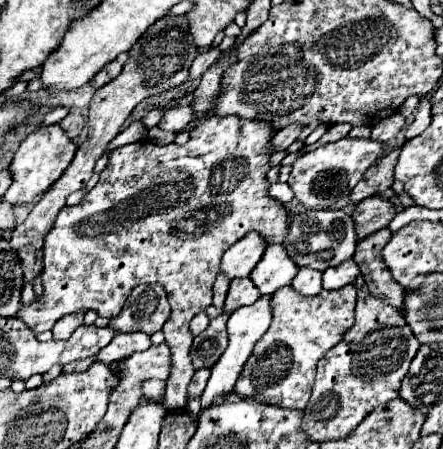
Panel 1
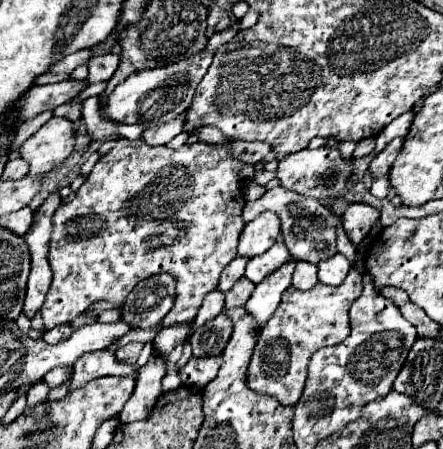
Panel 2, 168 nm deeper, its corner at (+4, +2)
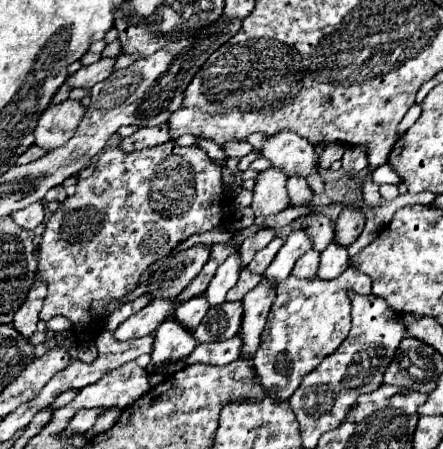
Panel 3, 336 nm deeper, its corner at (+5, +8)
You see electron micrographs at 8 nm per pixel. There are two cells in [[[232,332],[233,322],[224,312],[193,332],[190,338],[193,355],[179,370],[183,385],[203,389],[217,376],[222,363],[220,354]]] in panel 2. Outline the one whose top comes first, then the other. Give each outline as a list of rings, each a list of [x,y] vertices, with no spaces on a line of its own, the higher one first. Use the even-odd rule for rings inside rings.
[[[221,312],[216,318],[209,320],[193,332],[190,338],[192,354],[197,358],[220,356],[232,332],[233,322]]]
[[[192,355],[185,366],[179,370],[181,382],[185,386],[203,389],[208,382],[217,376],[221,363],[221,356],[197,358]]]

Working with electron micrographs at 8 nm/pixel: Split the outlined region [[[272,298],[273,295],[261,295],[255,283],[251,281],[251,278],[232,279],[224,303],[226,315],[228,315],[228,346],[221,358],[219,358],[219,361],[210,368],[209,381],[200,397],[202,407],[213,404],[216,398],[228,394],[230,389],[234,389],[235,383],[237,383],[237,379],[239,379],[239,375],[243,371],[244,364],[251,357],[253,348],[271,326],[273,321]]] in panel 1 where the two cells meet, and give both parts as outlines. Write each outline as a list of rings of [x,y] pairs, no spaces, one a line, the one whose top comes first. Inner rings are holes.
[[[243,277],[232,279],[224,303],[227,312],[226,315],[232,314],[238,308],[254,304],[260,296],[262,295],[259,293],[259,289],[255,286],[255,283],[251,281],[251,278]]]
[[[262,295],[254,304],[238,308],[238,310],[228,315],[228,346],[221,358],[219,358],[219,361],[210,368],[211,374],[209,381],[200,397],[202,407],[213,404],[216,398],[228,394],[230,389],[234,389],[235,383],[237,383],[237,379],[239,379],[239,375],[243,371],[244,364],[251,357],[253,348],[271,326],[271,322],[273,321],[272,298],[273,295]]]

